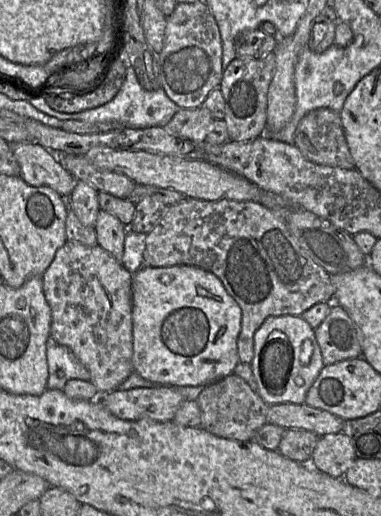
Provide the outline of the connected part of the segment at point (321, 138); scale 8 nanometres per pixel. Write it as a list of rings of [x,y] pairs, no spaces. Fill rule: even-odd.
[[[321,107],[306,113],[297,125],[293,144],[307,160],[315,164],[355,169],[340,115],[331,109]]]

